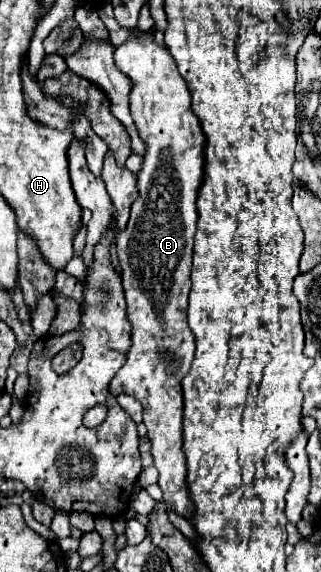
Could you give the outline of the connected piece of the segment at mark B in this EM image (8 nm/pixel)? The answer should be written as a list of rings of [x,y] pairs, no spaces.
[[[140,31],[140,35],[136,37],[130,37],[126,39],[120,47],[116,47],[116,53],[114,53],[114,59],[116,59],[116,65],[118,69],[122,69],[122,73],[126,73],[132,81],[134,81],[134,89],[130,92],[130,111],[132,117],[134,117],[134,123],[138,127],[138,133],[140,137],[146,141],[148,149],[146,149],[146,155],[144,155],[144,165],[142,165],[142,171],[136,175],[138,177],[138,199],[132,203],[132,213],[130,213],[130,221],[126,225],[124,231],[120,231],[116,235],[116,249],[118,249],[118,257],[120,257],[120,271],[122,271],[122,285],[124,285],[124,293],[126,293],[126,303],[128,303],[128,321],[132,323],[132,345],[126,353],[126,363],[124,367],[116,373],[116,377],[112,379],[112,385],[110,385],[110,391],[114,395],[120,395],[120,393],[128,393],[128,395],[134,395],[142,407],[144,407],[144,425],[148,429],[148,439],[152,441],[152,457],[154,457],[154,467],[158,469],[160,473],[160,479],[158,479],[158,485],[164,493],[164,499],[168,501],[168,505],[182,517],[186,517],[186,513],[190,513],[190,501],[186,501],[186,457],[182,457],[182,387],[180,387],[180,381],[182,377],[190,371],[190,365],[192,365],[192,359],[194,359],[194,335],[186,323],[186,309],[188,309],[188,293],[190,293],[190,269],[192,269],[192,249],[194,249],[194,233],[196,233],[196,191],[198,191],[198,185],[202,183],[202,147],[206,145],[206,137],[202,137],[202,127],[198,125],[198,117],[192,113],[190,109],[190,91],[188,91],[188,85],[184,81],[184,77],[178,73],[176,69],[176,61],[174,57],[170,55],[168,49],[160,47],[156,41],[154,41],[154,35],[150,33],[144,33]]]

